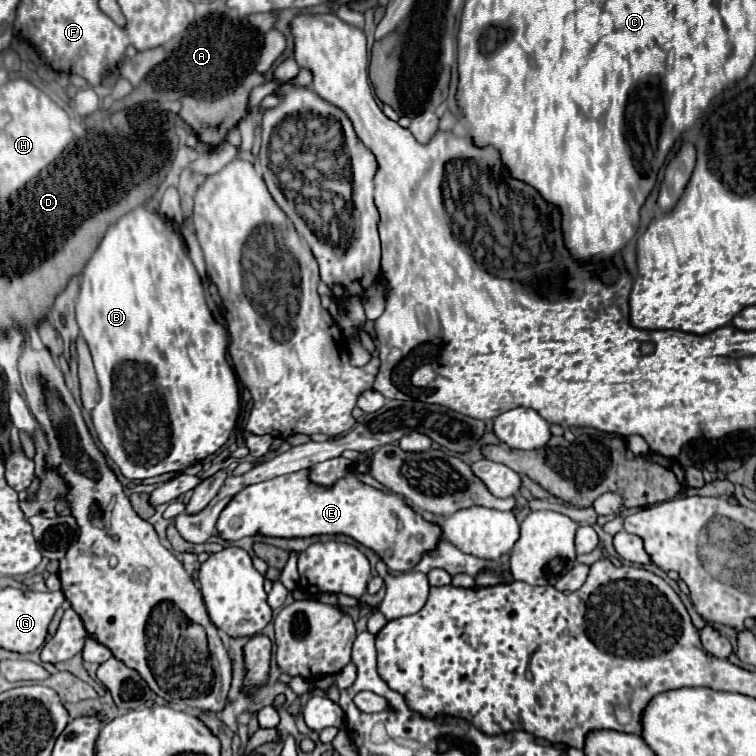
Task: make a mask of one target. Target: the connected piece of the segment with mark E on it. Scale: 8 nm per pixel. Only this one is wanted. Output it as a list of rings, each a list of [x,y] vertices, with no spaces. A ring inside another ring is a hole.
[[[306,469],[242,489],[220,513],[216,529],[226,541],[238,541],[254,533],[268,537],[348,535],[376,551],[388,569],[398,573],[410,571],[424,553],[436,549],[442,537],[442,527],[426,521],[406,505],[404,497],[364,485],[356,475],[348,475],[332,487],[322,487],[308,479]]]

